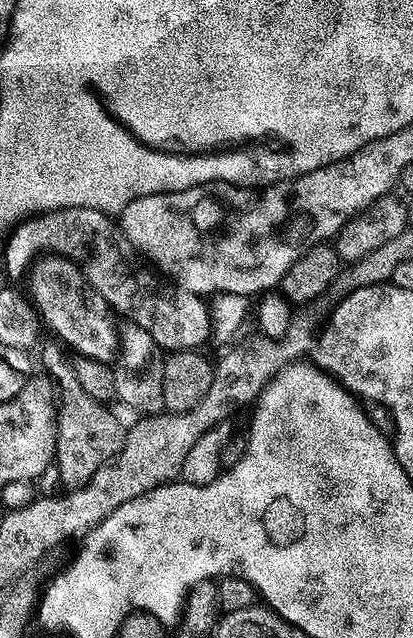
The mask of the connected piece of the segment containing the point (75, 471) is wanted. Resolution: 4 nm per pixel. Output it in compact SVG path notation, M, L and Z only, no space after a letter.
M54 340L44 346L41 347L42 366L58 385L56 468L60 472L62 486L66 490L78 490L122 451L128 430L125 425L122 427L120 419L114 418L110 408L84 392L84 384L80 384L75 363L66 359L67 351Z

